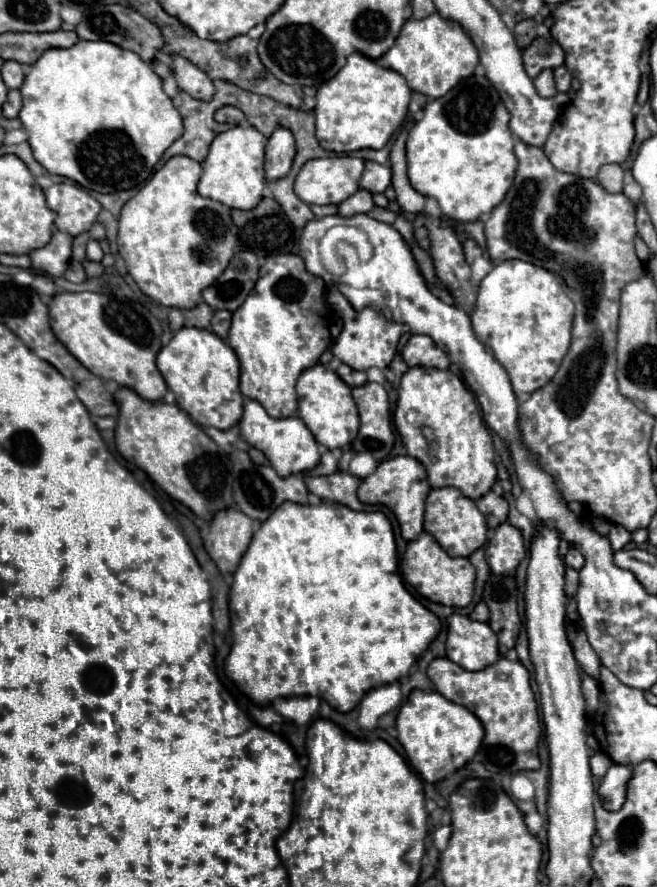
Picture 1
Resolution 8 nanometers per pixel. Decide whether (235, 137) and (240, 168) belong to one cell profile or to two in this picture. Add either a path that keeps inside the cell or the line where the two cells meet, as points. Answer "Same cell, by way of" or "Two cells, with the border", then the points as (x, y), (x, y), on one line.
Same cell, by way of (244, 169)

